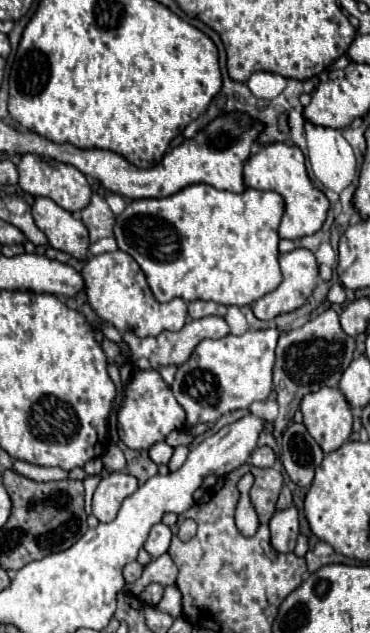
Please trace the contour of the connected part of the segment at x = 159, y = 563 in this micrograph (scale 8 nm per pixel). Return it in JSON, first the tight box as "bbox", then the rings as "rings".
{"bbox":[125,553,177,595],"rings":[[[165,553],[157,559],[153,559],[145,569],[143,569],[143,575],[135,581],[135,583],[129,583],[125,585],[127,591],[131,591],[133,595],[141,595],[141,591],[149,585],[149,583],[159,583],[163,587],[167,585],[173,585],[177,581],[177,565],[173,563],[173,559]]]}

